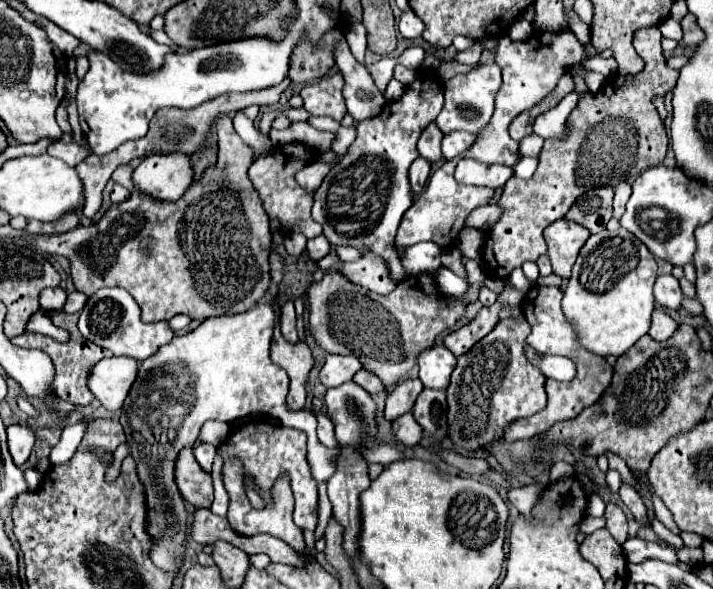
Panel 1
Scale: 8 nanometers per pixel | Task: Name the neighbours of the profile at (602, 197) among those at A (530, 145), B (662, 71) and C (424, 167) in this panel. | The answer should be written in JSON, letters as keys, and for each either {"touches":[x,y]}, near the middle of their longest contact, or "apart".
{"A":"apart","B":{"touches":[585,192]},"C":"apart"}

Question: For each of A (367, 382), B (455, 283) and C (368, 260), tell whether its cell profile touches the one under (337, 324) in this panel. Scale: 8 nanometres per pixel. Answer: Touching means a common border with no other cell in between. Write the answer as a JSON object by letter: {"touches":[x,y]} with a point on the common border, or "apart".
{"A":{"touches":[375,375]},"B":{"touches":[436,285]},"C":{"touches":[363,286]}}

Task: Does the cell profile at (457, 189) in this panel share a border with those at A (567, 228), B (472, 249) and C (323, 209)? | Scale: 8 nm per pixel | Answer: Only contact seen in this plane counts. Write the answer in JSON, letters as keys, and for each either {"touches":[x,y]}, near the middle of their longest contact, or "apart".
{"A":"apart","B":{"touches":[458,235]},"C":{"touches":[399,224]}}

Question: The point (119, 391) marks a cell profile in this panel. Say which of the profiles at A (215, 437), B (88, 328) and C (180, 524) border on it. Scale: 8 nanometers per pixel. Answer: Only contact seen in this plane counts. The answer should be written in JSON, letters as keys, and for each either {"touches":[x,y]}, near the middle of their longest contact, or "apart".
{"A":"apart","B":{"touches":[127,356]},"C":{"touches":[131,386]}}

